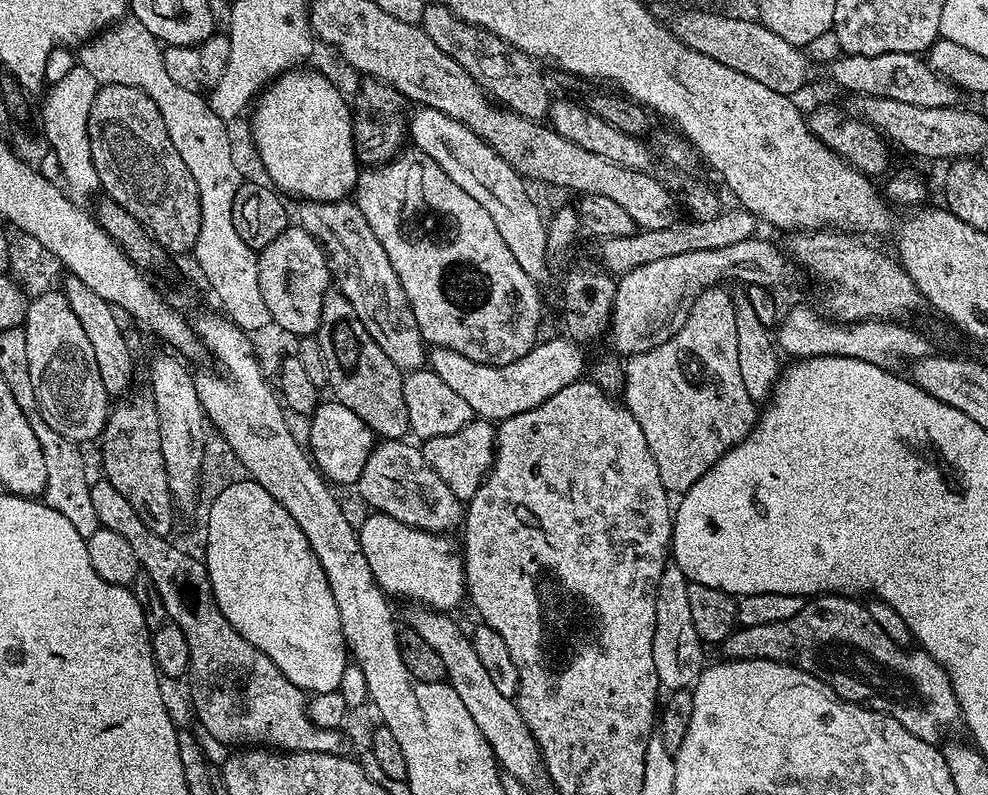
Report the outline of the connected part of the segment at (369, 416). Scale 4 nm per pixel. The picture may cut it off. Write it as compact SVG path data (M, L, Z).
M329 291L322 302L320 329L315 332L322 358L326 362L327 387L342 406L354 410L358 418L370 425L381 441L404 440L409 435L406 398L402 398L404 376L398 366L366 332L353 306L340 291Z

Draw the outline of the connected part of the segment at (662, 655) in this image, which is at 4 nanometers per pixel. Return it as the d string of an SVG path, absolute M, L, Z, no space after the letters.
M672 562L665 565L655 590L654 666L656 679L667 691L683 691L693 687L706 664L704 643L698 638L691 621L689 583L685 573Z

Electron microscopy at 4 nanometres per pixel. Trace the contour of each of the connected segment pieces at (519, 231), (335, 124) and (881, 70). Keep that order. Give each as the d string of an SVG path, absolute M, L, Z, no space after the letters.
M423 106L415 109L417 112L410 116L406 124L406 132L414 143L415 151L426 154L430 158L434 158L434 162L438 162L438 166L442 166L442 170L446 170L446 176L452 182L458 182L458 186L462 186L462 190L466 190L466 194L470 194L470 198L474 198L474 202L478 202L480 206L494 221L498 234L502 237L502 242L510 249L517 259L518 264L526 274L537 284L543 284L550 276L550 257L547 252L546 236L547 221L545 215L541 214L537 204L534 202L527 186L525 177L517 174L512 166L497 151L489 146L484 139L478 138L478 134L474 134L474 130L467 128L462 122L458 122L454 118L450 118L446 114L442 114L442 110L434 110L433 108L425 108Z
M289 70L277 76L257 95L250 112L254 146L266 166L271 183L281 193L300 196L301 201L343 201L355 193L356 179L361 174L352 141L352 109L349 101L344 101L343 94L326 77L298 71Z
M910 52L898 54L842 54L830 65L832 80L848 94L860 93L866 96L881 96L897 102L910 103L911 106L950 107L957 103L956 85L937 76L934 69L919 55Z

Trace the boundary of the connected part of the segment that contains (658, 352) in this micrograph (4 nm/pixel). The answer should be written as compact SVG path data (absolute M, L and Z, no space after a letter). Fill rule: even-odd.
M720 286L704 289L704 293L696 300L690 318L686 318L678 336L662 342L657 348L651 348L648 352L639 352L636 356L627 357L622 368L624 374L623 403L630 410L630 414L634 414L638 426L642 426L642 434L646 434L646 446L650 446L650 454L654 454L654 462L658 462L658 478L662 478L662 486L669 494L687 492L690 486L694 486L694 482L698 482L698 478L702 478L702 474L706 474L706 470L710 470L710 466L714 466L714 462L718 462L718 458L722 458L722 454L726 454L735 444L747 438L758 419L757 405L742 384L742 374L738 374L738 338L734 322L734 306L731 295L727 291L724 293L722 289L723 287Z

